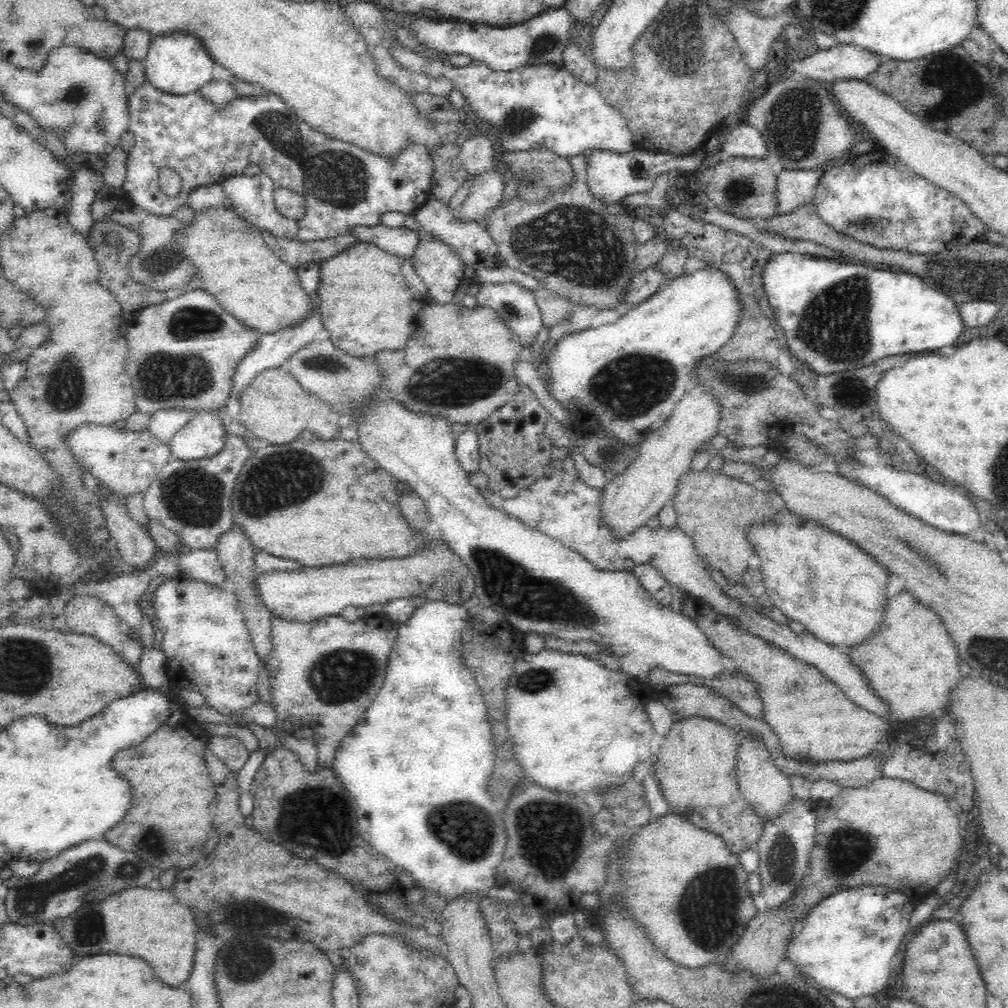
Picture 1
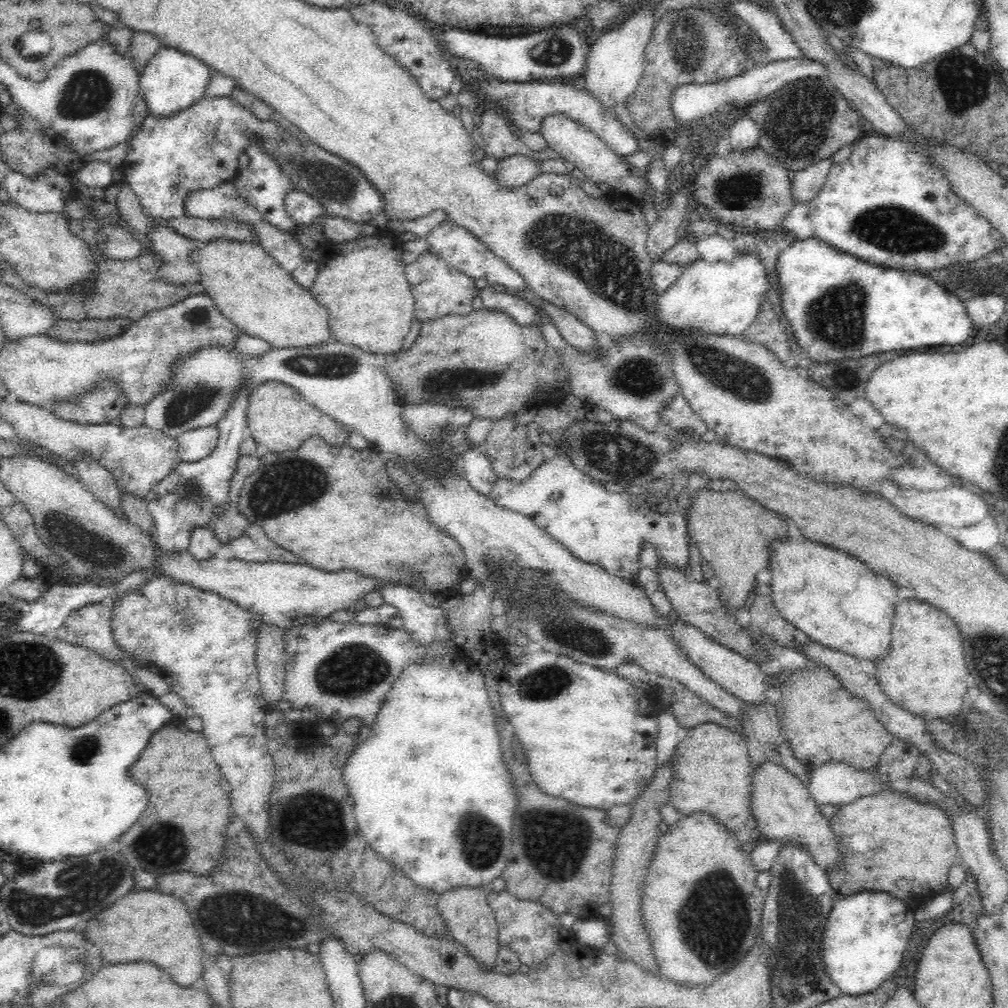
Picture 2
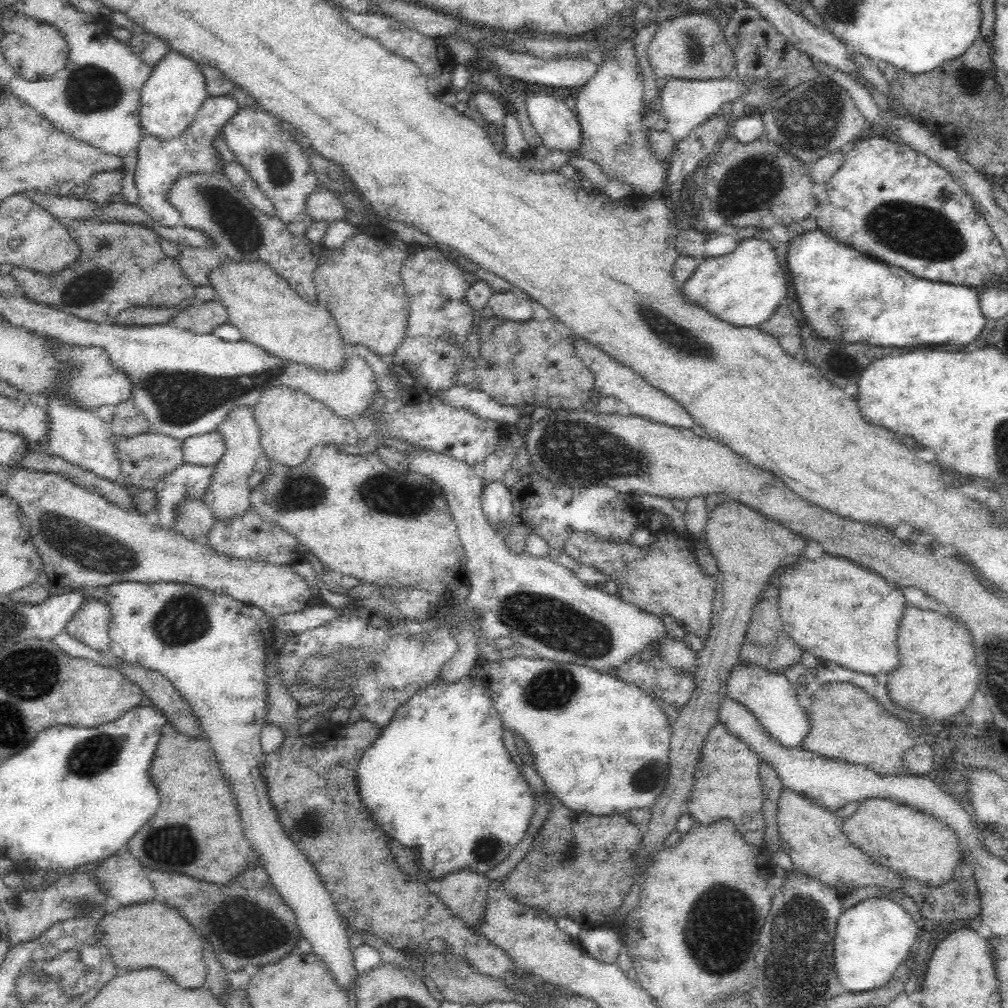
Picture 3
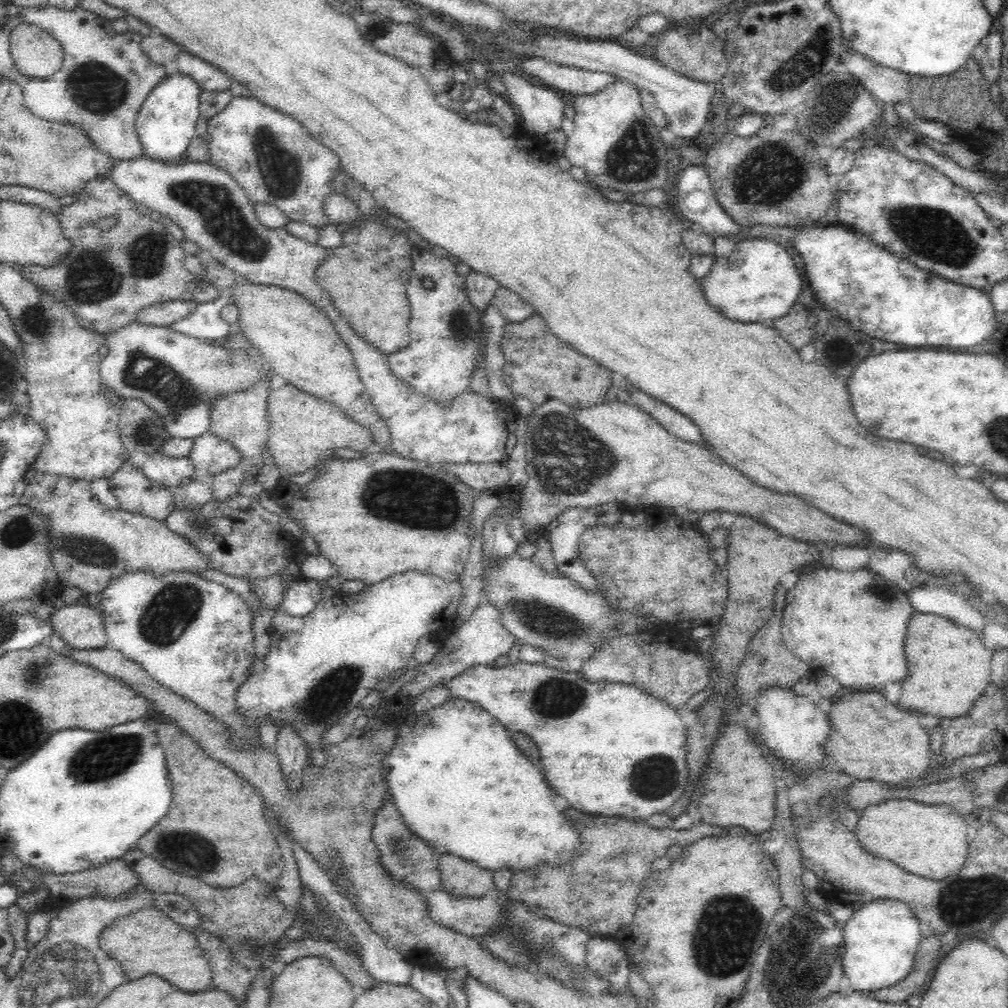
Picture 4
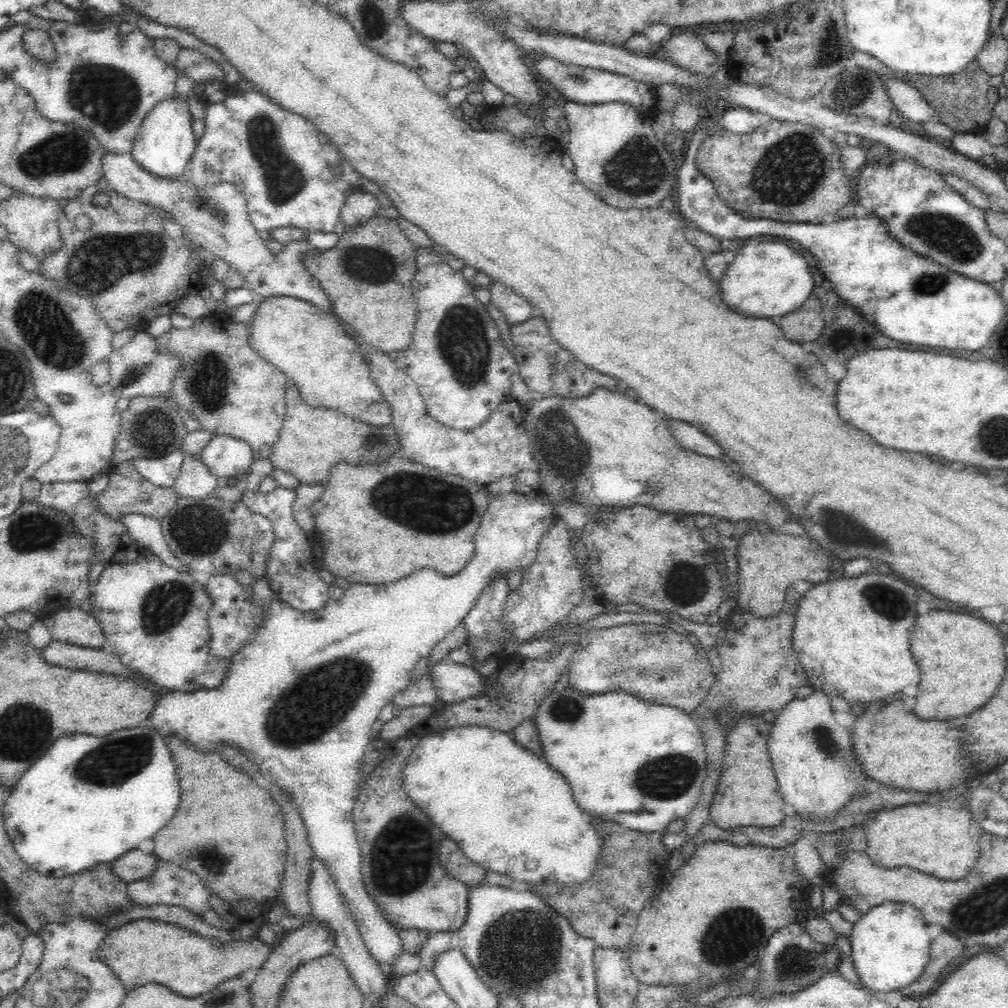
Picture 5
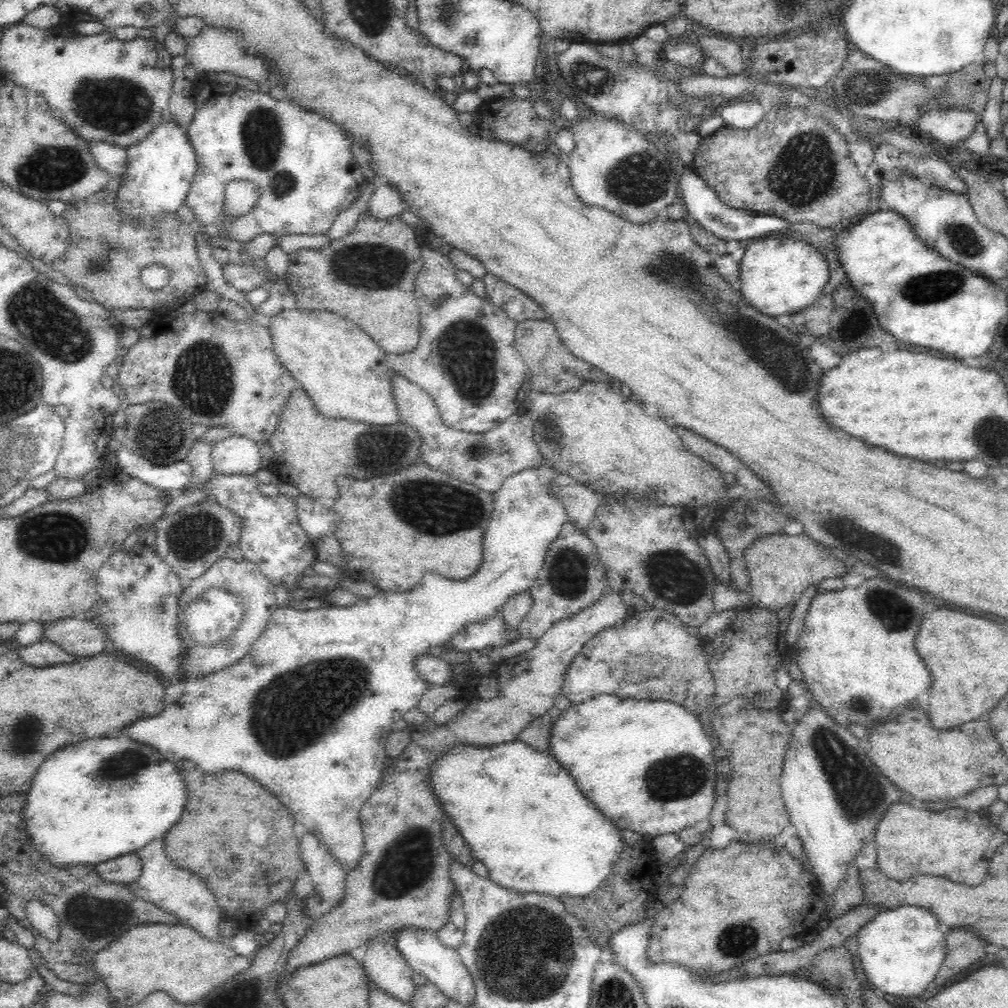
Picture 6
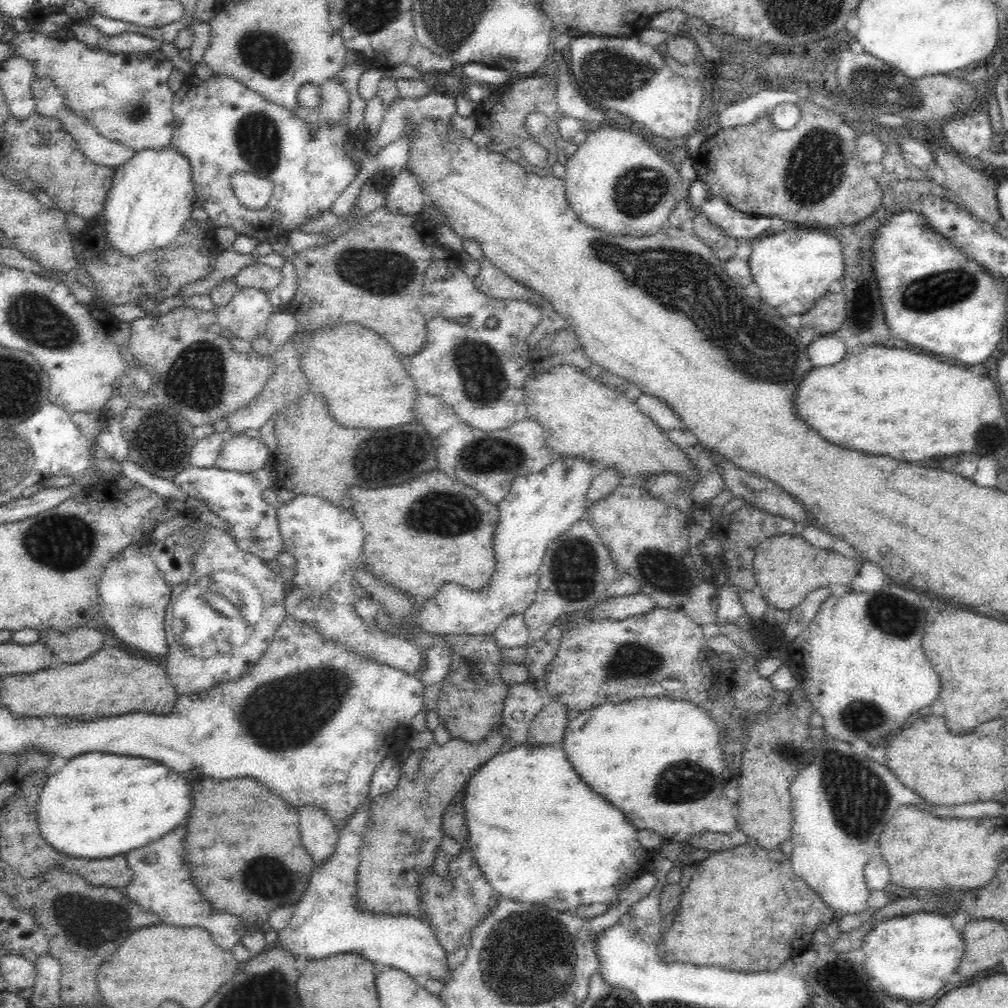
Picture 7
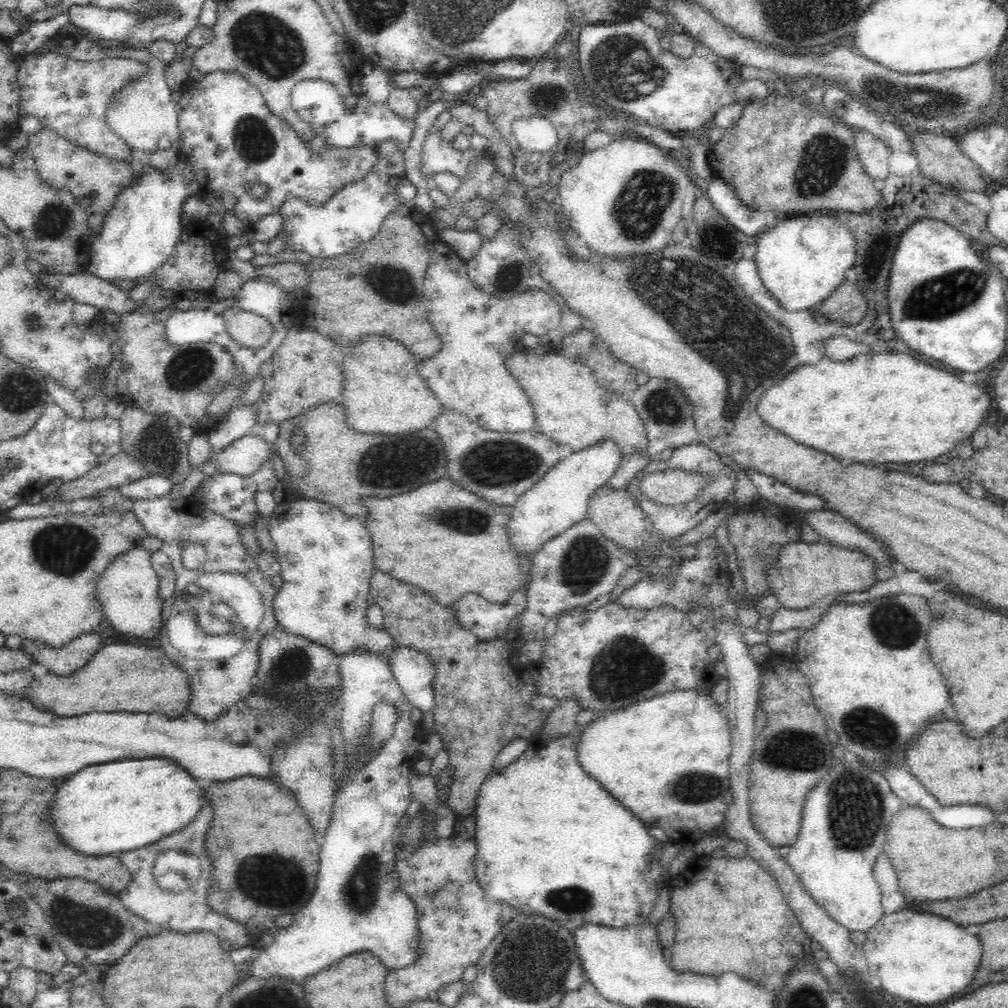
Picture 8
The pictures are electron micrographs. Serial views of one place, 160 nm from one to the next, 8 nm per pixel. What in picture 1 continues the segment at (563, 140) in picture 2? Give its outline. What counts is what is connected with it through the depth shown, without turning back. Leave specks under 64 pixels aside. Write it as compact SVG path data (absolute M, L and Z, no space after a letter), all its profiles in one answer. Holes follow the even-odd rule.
M594 149L585 151L579 156L586 159L584 162L587 172L587 185L596 198L599 198L605 205L610 202L620 202L622 197L631 194L649 193L654 186L655 180L664 172L678 168L682 173L694 170L704 160L704 151L699 149L690 155L681 155L677 158L671 153L658 153L654 151L643 151L636 149L628 154L616 154L611 151Z

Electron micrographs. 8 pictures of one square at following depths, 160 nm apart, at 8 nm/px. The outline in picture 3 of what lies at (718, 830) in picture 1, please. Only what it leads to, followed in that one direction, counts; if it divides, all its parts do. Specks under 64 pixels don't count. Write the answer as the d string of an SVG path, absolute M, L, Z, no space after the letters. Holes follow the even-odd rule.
M724 723L715 724L701 748L694 792L687 804L691 820L700 826L714 824L718 820L730 820L746 843L762 848L765 817L759 764L758 755L745 742L732 734Z

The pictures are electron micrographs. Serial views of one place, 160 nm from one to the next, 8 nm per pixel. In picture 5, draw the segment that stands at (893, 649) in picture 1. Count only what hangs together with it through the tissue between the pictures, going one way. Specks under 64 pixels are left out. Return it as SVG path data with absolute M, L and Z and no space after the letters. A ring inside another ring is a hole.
M932 610L927 612L926 616L918 614L918 620L910 634L910 650L920 668L920 686L914 712L925 721L926 718L950 721L952 716L954 719L962 716L963 719L970 712L982 708L990 700L990 696L994 696L998 684L1006 674L1006 652L1002 646L1004 646L1002 634L992 624L982 622L980 618L974 618L970 614L944 612L944 610Z

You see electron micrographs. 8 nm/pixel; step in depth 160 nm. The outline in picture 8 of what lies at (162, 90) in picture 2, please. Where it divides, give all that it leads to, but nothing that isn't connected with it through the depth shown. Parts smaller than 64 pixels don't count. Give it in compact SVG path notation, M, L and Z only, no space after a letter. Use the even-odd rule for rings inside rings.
M182 160L169 171L146 166L142 178L133 180L118 195L112 210L105 214L102 226L91 240L90 262L83 269L116 286L118 281L138 284L140 279L150 278L183 239L180 206L188 196L196 194L201 194L201 186L187 162Z

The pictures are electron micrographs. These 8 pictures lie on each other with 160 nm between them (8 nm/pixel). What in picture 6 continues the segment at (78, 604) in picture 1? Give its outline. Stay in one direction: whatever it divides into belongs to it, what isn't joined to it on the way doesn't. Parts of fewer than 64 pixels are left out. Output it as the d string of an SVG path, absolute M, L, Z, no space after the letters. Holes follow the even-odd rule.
M87 616L64 618L44 624L44 638L66 653L80 658L102 653L107 635L93 616Z

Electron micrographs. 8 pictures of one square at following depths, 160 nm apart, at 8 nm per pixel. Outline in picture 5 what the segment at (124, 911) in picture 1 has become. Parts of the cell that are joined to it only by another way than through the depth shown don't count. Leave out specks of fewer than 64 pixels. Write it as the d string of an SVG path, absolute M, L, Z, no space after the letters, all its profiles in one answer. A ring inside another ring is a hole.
M138 919L108 932L100 943L98 958L116 973L126 990L156 982L180 996L190 998L210 992L217 984L238 977L249 968L258 970L273 950L274 947L257 938L250 941L238 939L222 944L214 938L200 936L173 924Z

